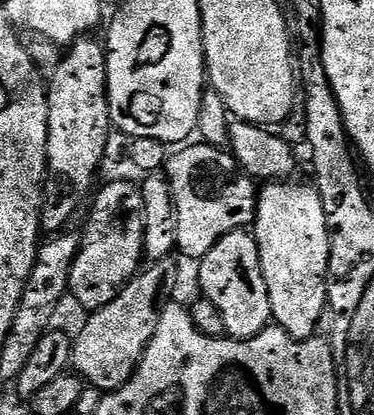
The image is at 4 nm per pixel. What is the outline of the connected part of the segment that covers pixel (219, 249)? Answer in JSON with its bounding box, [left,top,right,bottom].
[197,229,273,340]

